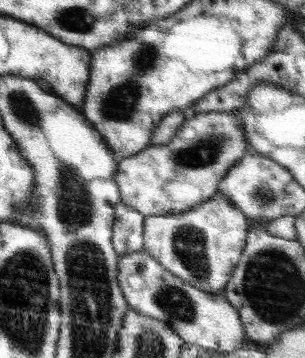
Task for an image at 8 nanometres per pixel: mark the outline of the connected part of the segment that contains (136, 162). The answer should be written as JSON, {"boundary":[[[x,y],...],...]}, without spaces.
{"boundary":[[[235,111],[231,112],[211,112],[211,113],[201,113],[195,115],[187,119],[181,129],[177,131],[176,137],[173,137],[169,143],[165,145],[149,145],[149,147],[142,149],[141,152],[137,153],[137,155],[127,156],[124,158],[119,158],[119,165],[117,169],[117,173],[115,173],[115,180],[121,189],[121,197],[122,204],[125,204],[133,209],[139,210],[145,217],[147,216],[155,216],[155,215],[163,215],[165,214],[175,214],[187,211],[189,209],[193,209],[198,207],[203,202],[208,201],[217,193],[217,189],[220,188],[220,183],[225,177],[225,174],[233,167],[234,163],[237,163],[241,157],[247,155],[249,153],[249,140],[247,140],[246,127],[244,127],[244,123],[239,115]]]}

